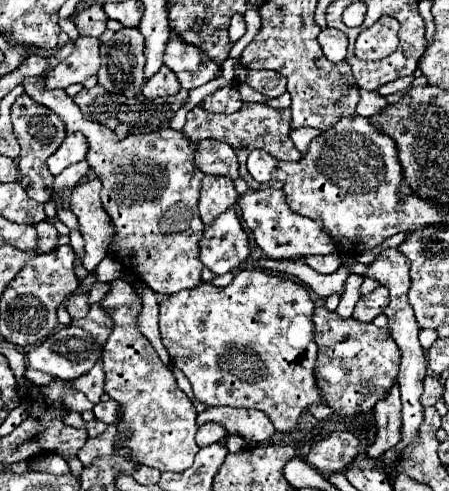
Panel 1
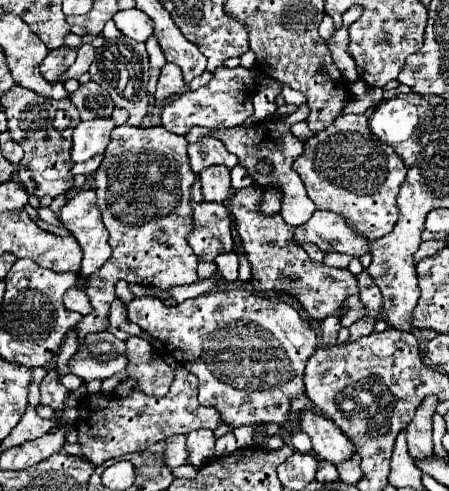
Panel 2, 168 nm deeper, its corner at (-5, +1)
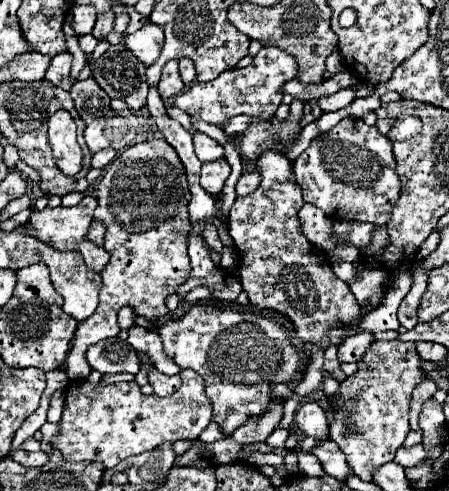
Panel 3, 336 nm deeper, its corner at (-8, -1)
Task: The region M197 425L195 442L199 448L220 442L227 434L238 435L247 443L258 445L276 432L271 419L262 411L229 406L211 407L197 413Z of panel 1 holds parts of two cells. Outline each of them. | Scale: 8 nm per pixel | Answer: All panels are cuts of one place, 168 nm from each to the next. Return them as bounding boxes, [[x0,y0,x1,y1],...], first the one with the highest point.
[[197,406,276,445],[195,423,226,448]]

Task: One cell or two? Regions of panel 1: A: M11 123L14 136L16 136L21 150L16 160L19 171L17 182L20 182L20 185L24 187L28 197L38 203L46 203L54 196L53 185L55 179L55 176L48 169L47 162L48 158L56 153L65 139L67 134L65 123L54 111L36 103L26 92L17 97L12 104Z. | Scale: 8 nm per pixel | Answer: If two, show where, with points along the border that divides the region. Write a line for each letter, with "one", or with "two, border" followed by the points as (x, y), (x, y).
A: one

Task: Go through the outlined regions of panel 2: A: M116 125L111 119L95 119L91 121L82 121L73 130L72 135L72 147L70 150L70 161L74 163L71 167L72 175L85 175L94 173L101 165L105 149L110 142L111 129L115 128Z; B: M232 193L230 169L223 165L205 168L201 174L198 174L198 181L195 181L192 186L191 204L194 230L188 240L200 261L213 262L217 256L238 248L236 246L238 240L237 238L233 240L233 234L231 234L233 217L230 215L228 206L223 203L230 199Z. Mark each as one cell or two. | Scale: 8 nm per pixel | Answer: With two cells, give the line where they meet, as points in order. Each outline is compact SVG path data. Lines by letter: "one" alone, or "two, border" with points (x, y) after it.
A: two, border (102, 155), (99, 153), (84, 161), (74, 163)
B: two, border (199, 180), (202, 196), (206, 200), (222, 203)

